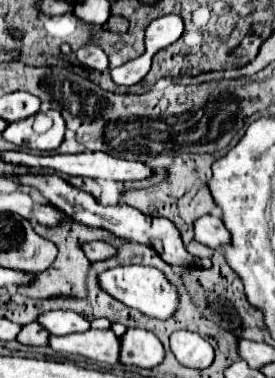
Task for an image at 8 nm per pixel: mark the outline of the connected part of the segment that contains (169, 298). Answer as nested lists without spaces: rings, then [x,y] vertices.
[[[115,266],[99,274],[99,286],[103,292],[123,302],[129,308],[135,308],[151,318],[167,320],[177,308],[177,288],[153,266]]]

